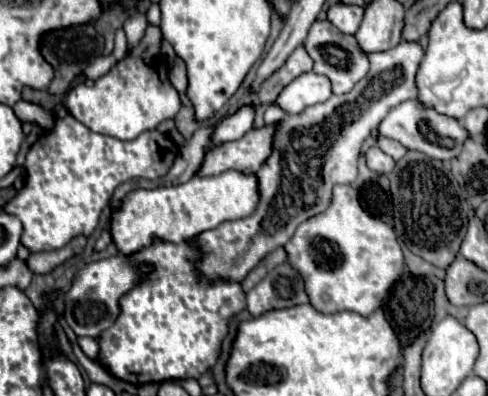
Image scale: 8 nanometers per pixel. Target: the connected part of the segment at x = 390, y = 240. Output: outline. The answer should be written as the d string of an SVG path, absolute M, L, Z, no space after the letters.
M336 185L334 195L332 195L332 205L324 213L304 221L296 229L292 241L288 241L288 245L284 245L284 247L288 251L288 263L302 273L302 277L306 281L306 291L308 291L310 303L320 313L354 311L354 313L368 317L382 305L382 299L388 295L390 287L394 285L394 281L398 281L398 277L404 271L404 255L402 255L402 247L394 235L394 229L390 225L386 225L384 221L370 217L360 207L358 193L348 185Z

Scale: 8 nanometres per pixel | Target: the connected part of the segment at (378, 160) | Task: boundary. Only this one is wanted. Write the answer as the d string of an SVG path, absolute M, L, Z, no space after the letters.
M376 145L368 149L368 153L366 153L366 163L368 163L368 167L370 167L372 171L376 171L376 173L390 173L390 171L394 169L394 159L388 157L388 155L386 155L382 149L378 149Z

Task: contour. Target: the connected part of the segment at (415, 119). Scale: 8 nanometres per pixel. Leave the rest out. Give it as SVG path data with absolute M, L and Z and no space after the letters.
M418 99L404 101L404 105L398 105L396 109L392 109L392 113L388 113L388 117L380 123L378 135L392 137L392 139L400 141L406 149L420 151L420 153L424 153L428 157L436 157L440 161L458 157L464 141L470 137L462 125L462 121L438 113L434 107L426 107Z

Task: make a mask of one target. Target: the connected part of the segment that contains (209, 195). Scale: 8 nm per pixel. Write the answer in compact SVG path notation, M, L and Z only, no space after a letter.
M234 169L212 177L192 177L188 183L176 187L138 189L128 193L124 205L112 213L112 239L122 255L144 249L152 237L172 243L186 241L202 231L216 229L224 221L250 217L258 203L258 177L254 173L242 173Z

